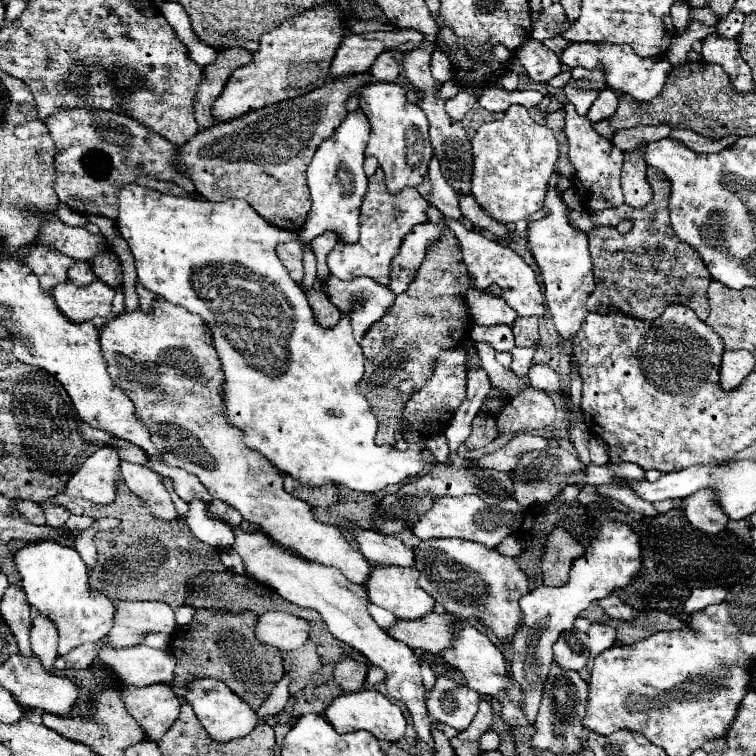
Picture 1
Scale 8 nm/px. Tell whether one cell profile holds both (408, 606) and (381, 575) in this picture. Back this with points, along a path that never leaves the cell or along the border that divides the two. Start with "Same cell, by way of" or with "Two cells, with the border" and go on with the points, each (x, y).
Same cell, by way of (405, 598)

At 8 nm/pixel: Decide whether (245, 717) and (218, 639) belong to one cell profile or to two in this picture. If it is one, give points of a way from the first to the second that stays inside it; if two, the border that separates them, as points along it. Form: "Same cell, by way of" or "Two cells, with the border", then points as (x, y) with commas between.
Two cells, with the border (187, 687), (195, 678), (210, 677), (221, 680), (232, 692), (235, 692), (257, 711)

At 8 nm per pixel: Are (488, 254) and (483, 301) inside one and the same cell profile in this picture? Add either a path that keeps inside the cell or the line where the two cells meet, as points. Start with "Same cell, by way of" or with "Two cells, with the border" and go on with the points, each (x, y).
Two cells, with the border (472, 281), (475, 283), (476, 290), (487, 291), (495, 296), (501, 296), (514, 308), (519, 317)

